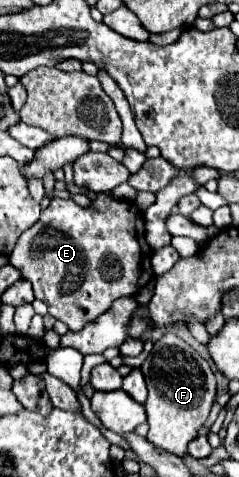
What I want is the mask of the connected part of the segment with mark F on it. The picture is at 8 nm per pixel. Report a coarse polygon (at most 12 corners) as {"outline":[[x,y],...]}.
{"outline":[[167,332],[141,372],[147,440],[177,456],[209,416],[215,374]]}

